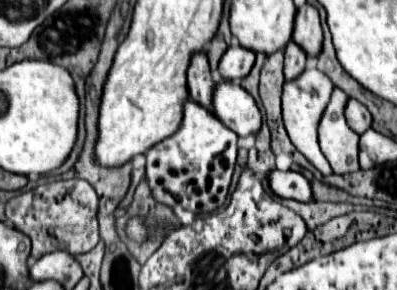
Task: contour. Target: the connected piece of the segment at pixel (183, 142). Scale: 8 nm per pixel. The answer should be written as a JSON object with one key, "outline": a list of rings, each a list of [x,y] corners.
{"outline":[[[188,98],[178,132],[146,152],[146,180],[154,198],[170,208],[182,206],[194,214],[208,214],[220,208],[226,200],[236,164],[236,140],[238,136],[212,112]]]}

